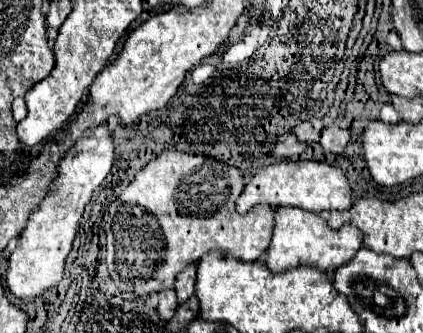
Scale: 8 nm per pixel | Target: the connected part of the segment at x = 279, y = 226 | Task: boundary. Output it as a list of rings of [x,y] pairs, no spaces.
[[[284,206],[274,210],[274,236],[268,248],[268,268],[272,272],[284,272],[296,266],[314,266],[326,274],[334,274],[344,262],[350,262],[356,256],[356,250],[362,248],[362,234],[356,226],[346,224],[340,230],[332,230],[324,216],[300,210],[296,206]]]

